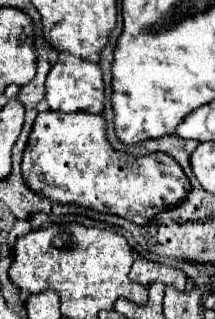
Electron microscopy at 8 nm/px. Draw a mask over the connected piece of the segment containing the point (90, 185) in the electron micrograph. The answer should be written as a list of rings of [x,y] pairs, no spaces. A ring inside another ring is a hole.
[[[39,112],[37,118],[35,118],[35,124],[33,124],[33,130],[31,130],[31,136],[29,136],[29,142],[27,142],[27,148],[25,148],[25,154],[23,154],[23,178],[25,182],[29,184],[29,188],[33,188],[33,192],[49,198],[51,202],[59,202],[59,204],[79,204],[79,206],[85,206],[85,208],[93,208],[97,212],[109,212],[109,214],[115,214],[115,216],[121,216],[121,218],[127,218],[135,224],[147,224],[155,214],[167,210],[167,208],[173,208],[177,202],[185,200],[187,192],[191,190],[191,184],[189,184],[189,178],[185,174],[185,170],[179,166],[179,162],[171,156],[167,156],[165,152],[151,152],[147,156],[133,156],[129,152],[119,152],[119,150],[113,150],[113,146],[109,144],[107,136],[105,136],[105,118],[101,114],[95,114],[95,116],[87,116],[87,114],[67,114],[63,116],[61,112]]]

